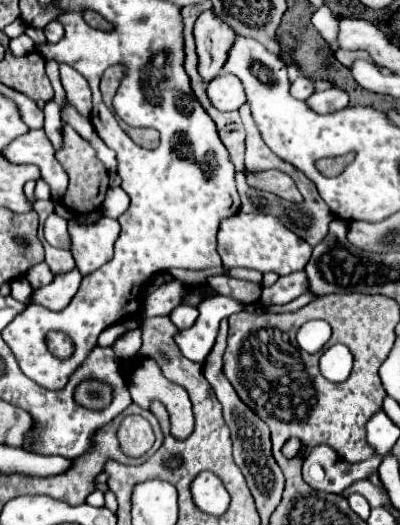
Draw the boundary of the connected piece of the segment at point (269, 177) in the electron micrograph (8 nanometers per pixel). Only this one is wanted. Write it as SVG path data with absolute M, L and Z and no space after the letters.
M267 170L259 174L247 174L249 186L255 186L259 190L267 190L271 194L281 194L285 200L301 202L303 196L299 194L293 178L281 170Z

